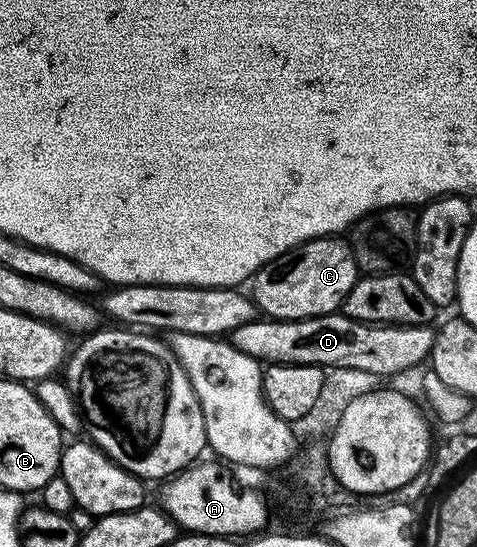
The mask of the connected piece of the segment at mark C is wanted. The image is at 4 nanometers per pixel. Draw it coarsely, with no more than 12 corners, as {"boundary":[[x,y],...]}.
{"boundary":[[342,237],[309,239],[252,276],[271,319],[333,315],[360,278]]}

